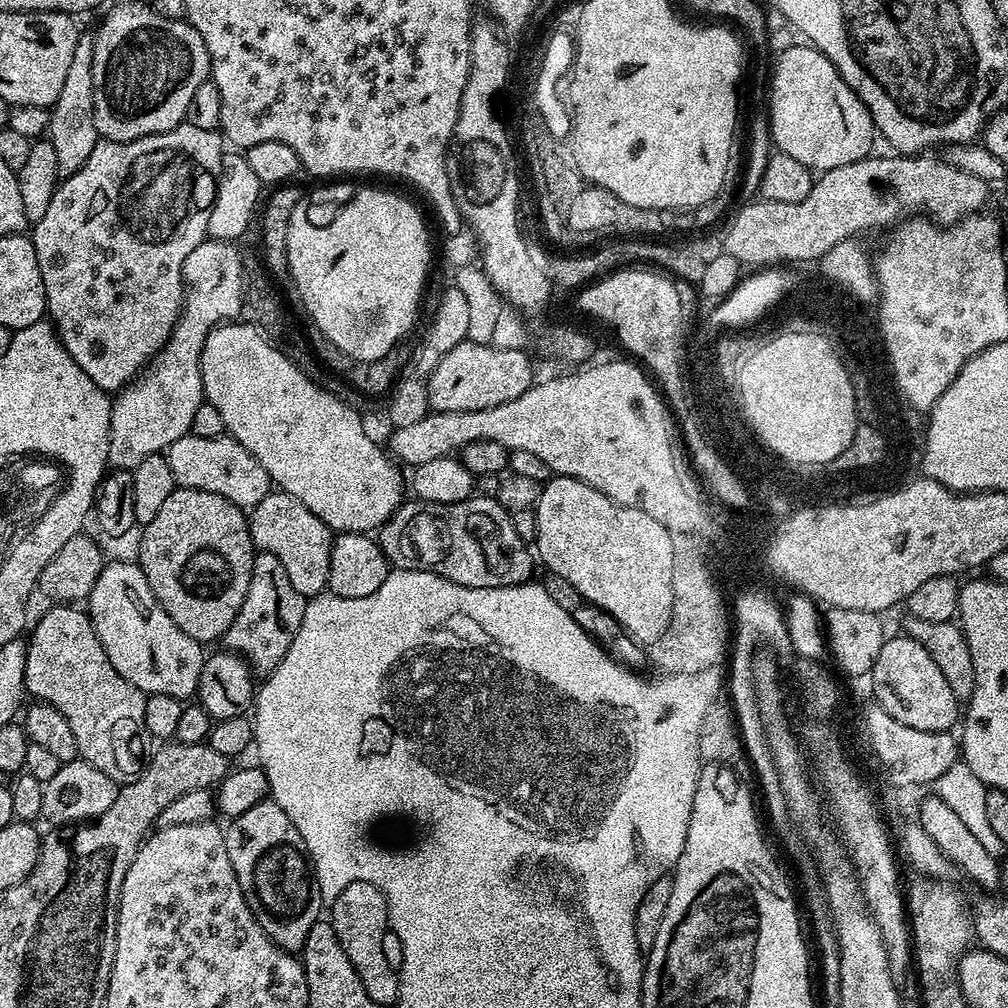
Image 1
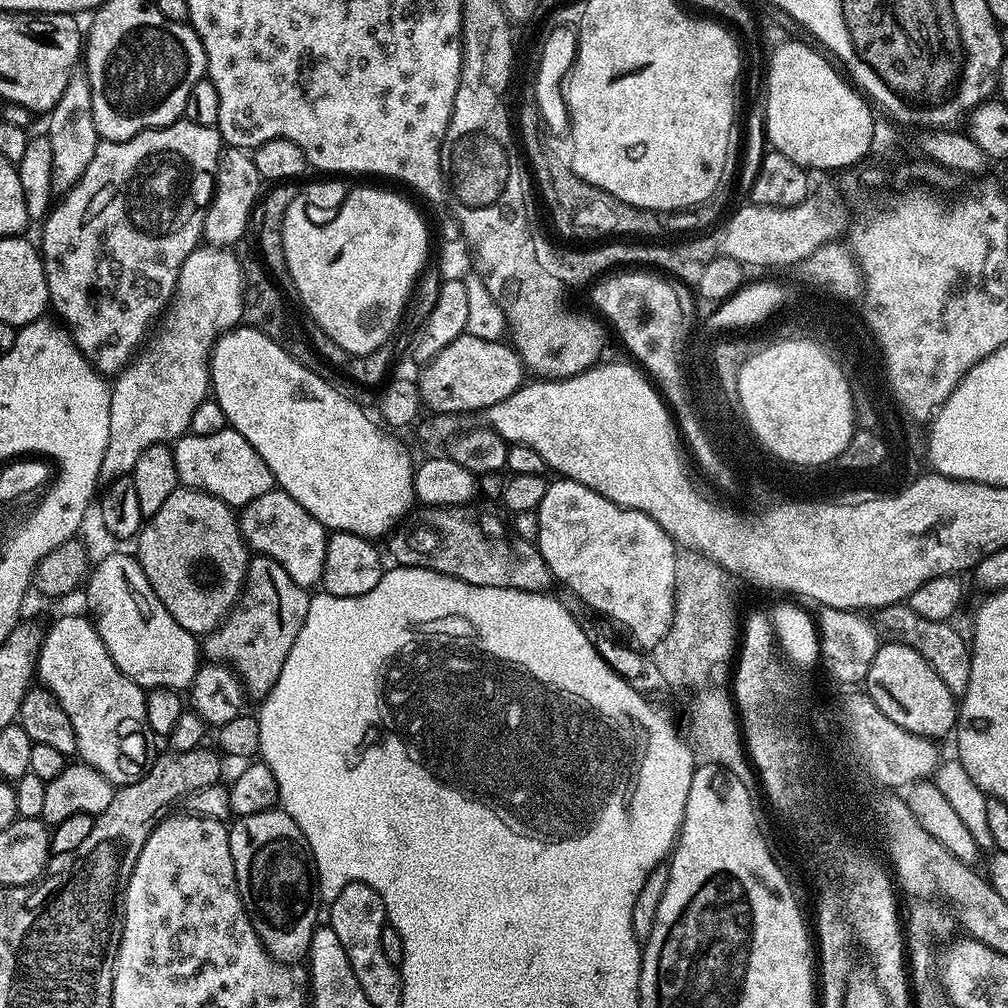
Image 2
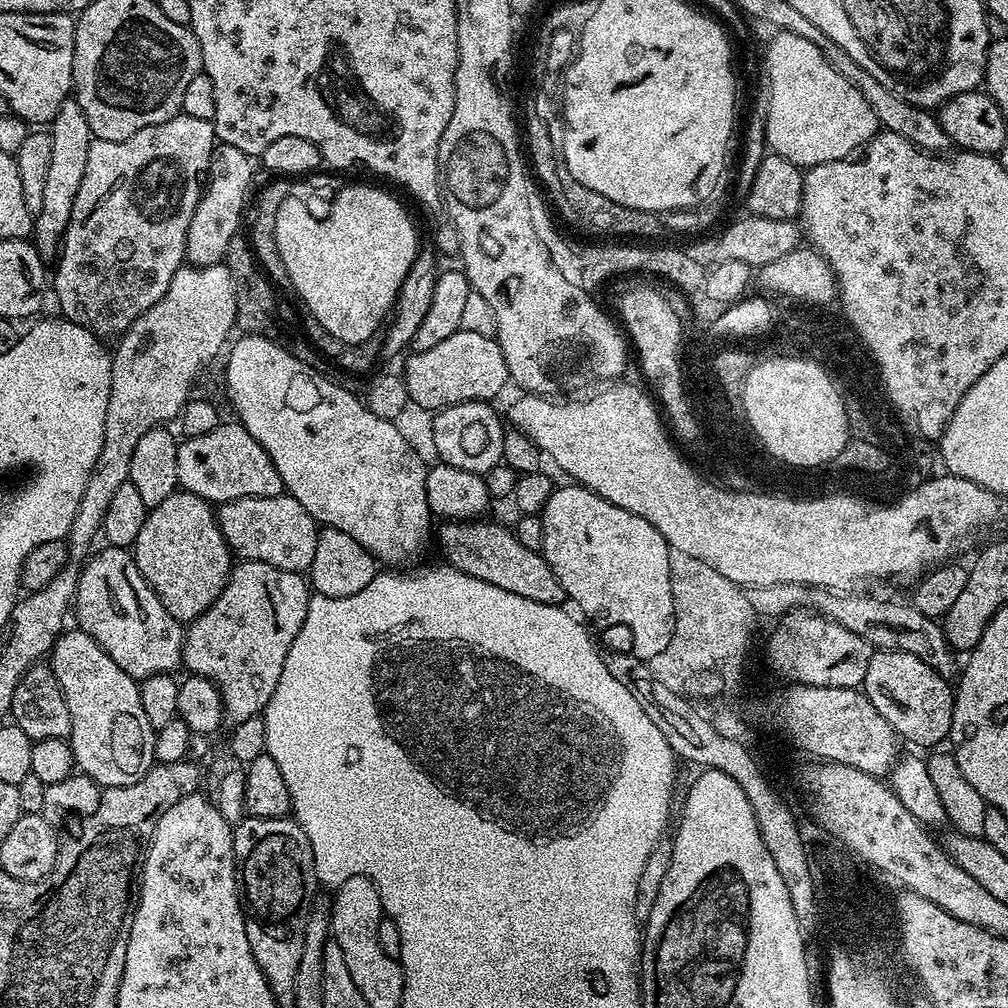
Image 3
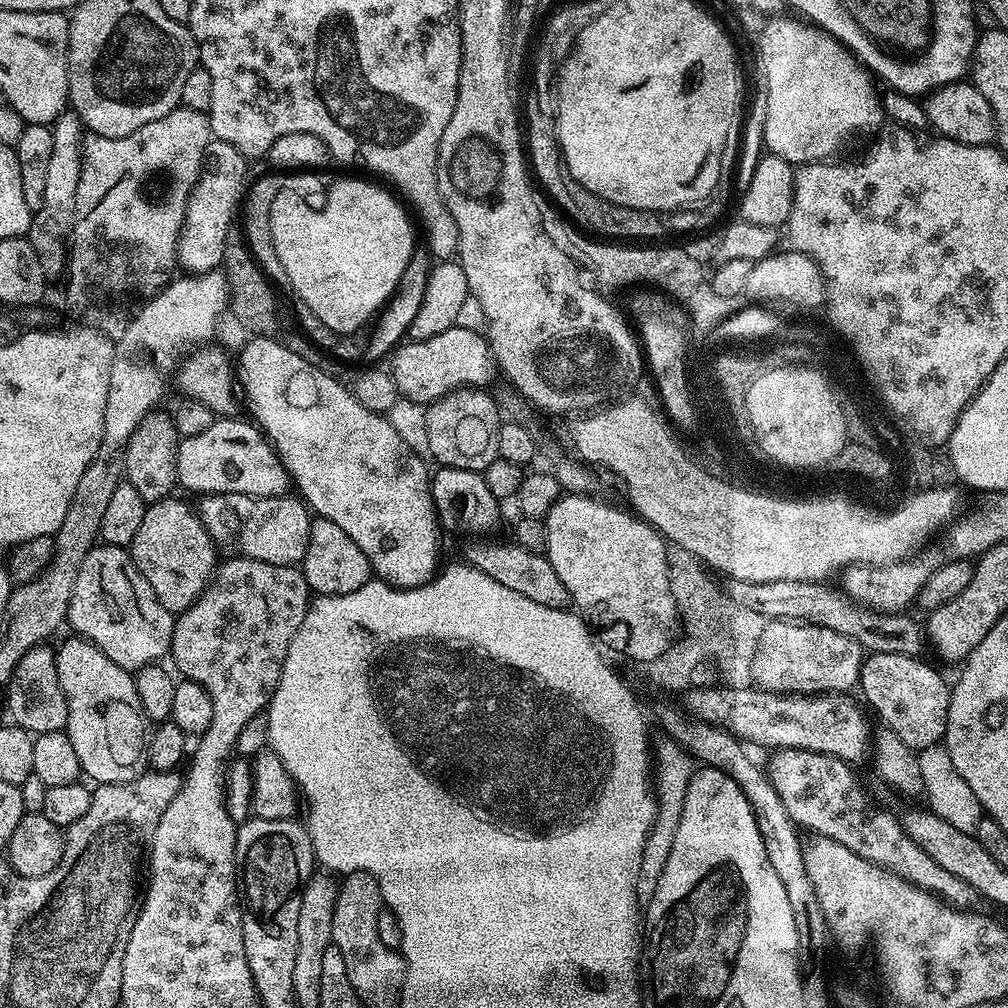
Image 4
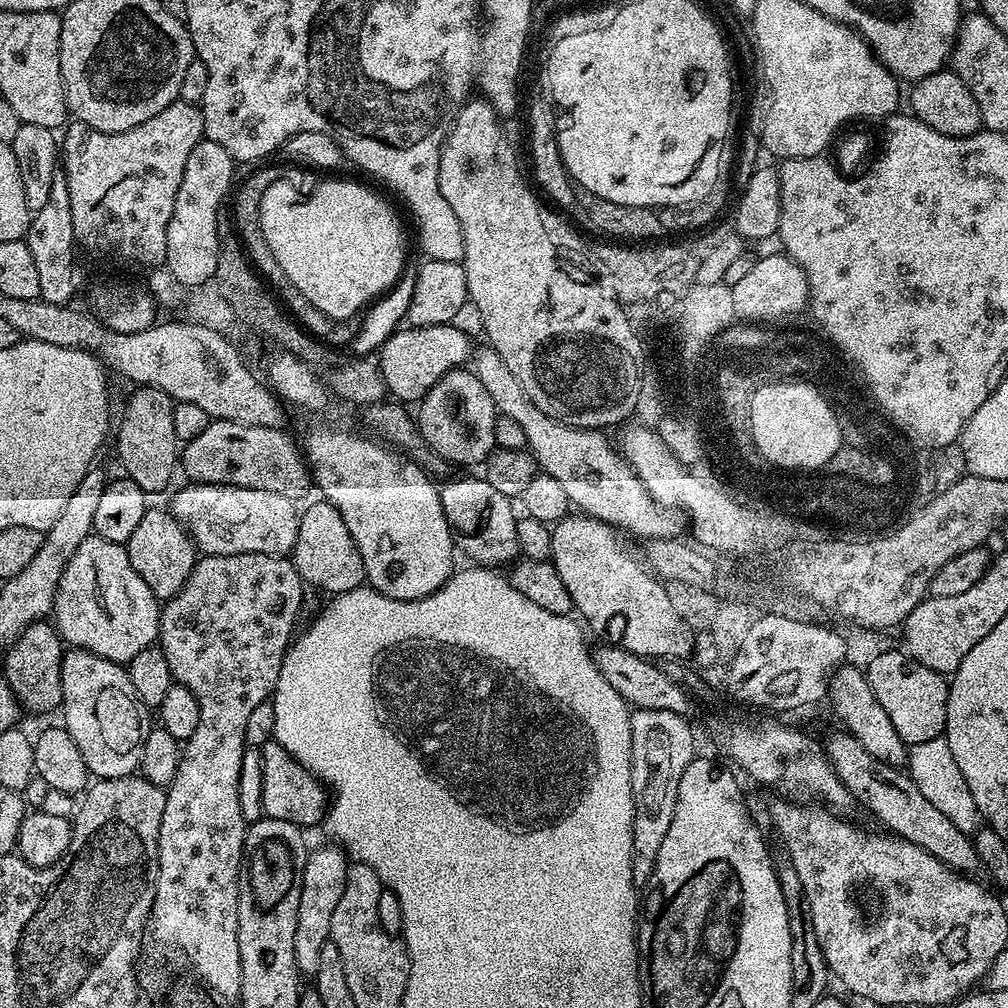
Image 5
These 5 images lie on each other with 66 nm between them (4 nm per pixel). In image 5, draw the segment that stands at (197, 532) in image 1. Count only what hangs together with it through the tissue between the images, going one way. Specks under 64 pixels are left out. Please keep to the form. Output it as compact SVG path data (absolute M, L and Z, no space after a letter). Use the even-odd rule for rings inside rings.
M150 506L146 514L142 514L142 522L130 534L127 542L130 566L138 570L138 578L150 586L157 600L167 602L172 596L182 590L182 586L190 578L198 559L198 549L192 543L192 537L187 530L177 522L167 507Z

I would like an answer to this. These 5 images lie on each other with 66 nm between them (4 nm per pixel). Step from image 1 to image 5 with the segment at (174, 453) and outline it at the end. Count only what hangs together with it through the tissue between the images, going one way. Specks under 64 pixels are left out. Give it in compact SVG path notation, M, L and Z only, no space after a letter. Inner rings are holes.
M212 420L198 434L198 438L187 441L182 448L182 472L188 475L189 481L197 484L225 484L250 490L271 490L297 502L313 487L312 477L304 458L301 445L287 436L287 431L262 426L246 426L229 420Z

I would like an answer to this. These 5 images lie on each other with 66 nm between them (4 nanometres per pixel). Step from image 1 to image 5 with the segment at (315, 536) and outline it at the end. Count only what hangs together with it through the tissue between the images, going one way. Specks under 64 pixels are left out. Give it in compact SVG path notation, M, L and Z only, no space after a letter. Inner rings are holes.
M195 482L185 483L185 488L180 488L172 496L170 511L172 517L183 526L188 535L192 537L192 543L206 556L229 556L230 554L266 554L267 556L287 557L291 553L294 542L298 538L298 526L300 525L301 509L297 501L286 498L282 494L274 494L271 490L250 490L238 486L226 486L225 484L197 484Z

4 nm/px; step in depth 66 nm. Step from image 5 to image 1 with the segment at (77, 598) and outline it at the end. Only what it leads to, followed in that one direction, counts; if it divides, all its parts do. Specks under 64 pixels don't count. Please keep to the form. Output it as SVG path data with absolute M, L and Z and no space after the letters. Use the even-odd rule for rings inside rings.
M128 560L105 563L88 595L86 611L92 617L106 658L110 658L110 666L126 682L145 694L170 694L183 701L195 697L206 659L205 649L190 634L174 626L174 618L154 598L154 590L150 590L150 582L146 582L139 563L131 564Z

